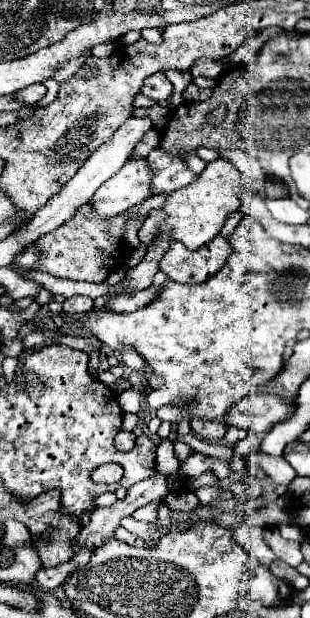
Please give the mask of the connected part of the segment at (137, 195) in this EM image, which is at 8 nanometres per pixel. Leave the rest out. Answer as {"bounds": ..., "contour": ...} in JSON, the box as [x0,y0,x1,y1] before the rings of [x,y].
{"bounds":[91,158,151,220],"contour":[[[131,158],[115,176],[99,186],[99,190],[91,196],[91,206],[101,220],[123,214],[151,196],[149,184],[151,170],[147,170],[147,160]]]}

